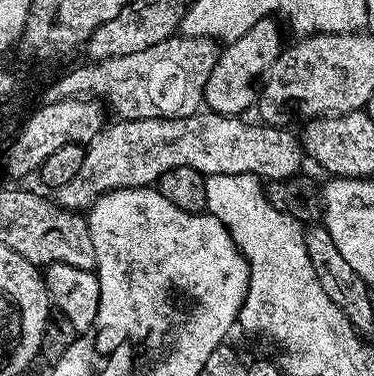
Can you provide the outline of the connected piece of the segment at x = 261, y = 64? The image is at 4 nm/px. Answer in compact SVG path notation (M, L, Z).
M273 17L261 18L246 33L235 40L230 40L222 48L215 68L212 69L204 87L204 104L208 110L223 115L240 116L252 105L255 99L253 91L255 78L266 76L283 50L281 31L277 23L278 20Z

